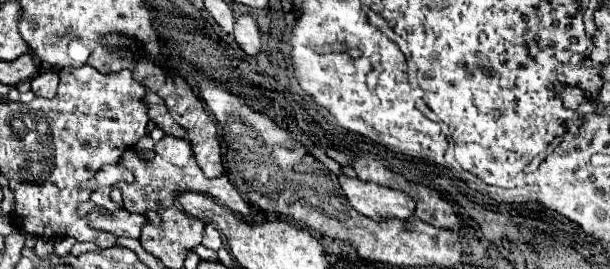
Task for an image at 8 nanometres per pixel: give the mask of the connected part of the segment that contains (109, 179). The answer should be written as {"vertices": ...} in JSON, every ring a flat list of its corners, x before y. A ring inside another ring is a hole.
{"vertices":[[114,163,114,165,102,167,102,169,98,171,98,179,92,179,92,181,88,183,88,187,90,187,90,189,94,189,94,187,98,189,98,187,104,187,104,185,116,185,118,181,132,181,132,179,134,179,132,173,126,171,124,165]]}

